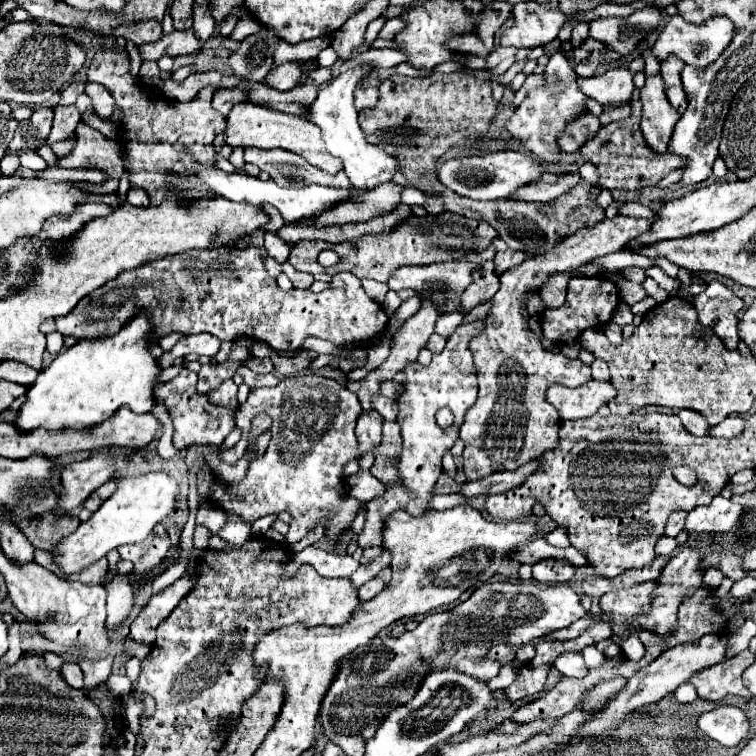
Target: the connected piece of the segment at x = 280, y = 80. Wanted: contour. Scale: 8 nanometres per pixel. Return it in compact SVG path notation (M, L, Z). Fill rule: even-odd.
M290 61L272 69L266 77L266 83L280 91L290 91L298 85L300 77L302 77L302 65L298 61Z

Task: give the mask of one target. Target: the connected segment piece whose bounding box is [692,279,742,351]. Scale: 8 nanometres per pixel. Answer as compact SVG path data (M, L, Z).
M708 281L706 289L692 297L692 305L698 311L698 321L708 327L716 319L716 335L728 349L738 349L738 313L742 309L742 299L736 297L720 281Z

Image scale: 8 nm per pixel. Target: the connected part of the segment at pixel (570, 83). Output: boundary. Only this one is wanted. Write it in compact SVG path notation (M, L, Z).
M552 55L544 73L548 75L548 83L544 87L532 89L528 93L528 97L520 103L520 107L514 111L514 115L506 121L506 129L514 139L522 141L524 147L528 151L532 151L538 159L560 161L560 157L558 157L560 147L556 145L556 139L568 119L572 119L576 113L586 111L586 103L584 103L584 93L580 93L576 81L574 81L576 73L572 71L566 55Z

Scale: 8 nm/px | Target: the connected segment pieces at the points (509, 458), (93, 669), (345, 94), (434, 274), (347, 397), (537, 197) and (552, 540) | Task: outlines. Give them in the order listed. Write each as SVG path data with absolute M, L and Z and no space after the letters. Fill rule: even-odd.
M618 213L614 219L602 219L592 227L582 227L578 233L558 241L552 251L536 255L516 269L500 275L502 287L492 297L486 329L470 341L478 371L478 399L468 409L460 427L460 439L466 445L462 453L466 481L476 481L496 471L518 469L528 461L542 457L546 451L556 449L562 421L556 409L546 403L546 387L552 381L576 387L592 379L590 367L580 359L570 359L564 353L552 353L540 345L540 339L528 329L528 311L522 303L524 295L532 289L540 289L550 273L568 271L594 257L620 251L624 243L648 229L648 219L624 217Z
M106 655L102 659L82 659L80 661L80 667L84 671L84 693L88 693L88 689L104 683L110 677L114 659L116 659L116 655Z
M368 65L358 67L358 69L350 69L350 71L342 73L342 75L338 75L336 79L328 81L318 91L316 101L310 103L308 107L304 107L304 113L300 113L300 119L310 121L312 125L320 127L322 139L328 145L328 151L344 163L344 171L346 171L350 183L354 187L362 187L362 189L374 189L380 183L390 181L392 175L394 175L394 171L396 171L396 167L398 167L394 157L390 157L388 153L384 153L382 149L370 145L364 139L364 133L362 133L360 125L358 125L358 119L356 119L358 117L358 111L356 111L354 101L352 101L352 91L356 89L360 77L368 69L370 69Z
M446 261L422 267L400 267L388 281L388 287L400 291L412 287L418 293L430 293L434 301L448 301L442 311L454 311L460 305L460 293L470 285L474 263Z
M316 371L286 377L270 389L252 389L248 401L240 405L236 415L236 425L244 431L242 439L230 449L218 449L216 455L220 461L234 465L246 451L254 415L266 413L272 417L272 441L264 457L250 461L242 481L224 483L206 459L212 447L196 445L190 447L186 455L188 473L194 473L198 483L208 483L210 503L218 505L226 513L240 515L248 523L270 513L288 511L292 515L288 545L302 541L322 521L324 535L332 541L338 541L338 537L342 537L352 527L352 521L360 509L360 501L350 497L344 483L344 467L352 459L358 459L358 439L354 433L356 415L348 415L346 411L340 413L340 409L334 411L334 403L358 403L358 397L342 383L322 377ZM198 459L200 465L196 467Z
M544 173L536 185L528 185L528 189L520 189L516 193L516 199L522 201L552 201L572 189L580 181L580 173L564 173L564 175L554 175L554 173Z
M556 527L554 531L550 531L550 533L546 535L546 541L548 541L550 545L554 545L554 547L560 547L560 549L570 547L570 537L568 537L568 533L566 533L566 527Z

